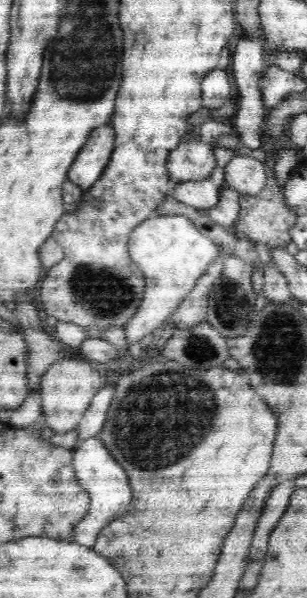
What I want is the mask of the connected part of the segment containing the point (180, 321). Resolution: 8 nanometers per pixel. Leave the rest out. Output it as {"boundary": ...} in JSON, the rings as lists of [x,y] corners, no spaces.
{"boundary":[[[220,247],[220,254],[209,264],[209,268],[196,281],[185,301],[170,316],[168,321],[173,322],[175,327],[189,329],[205,320],[212,282],[222,274],[224,260],[229,255],[226,248]]]}

